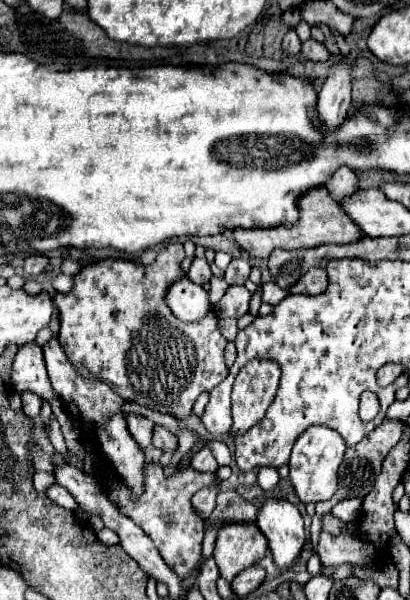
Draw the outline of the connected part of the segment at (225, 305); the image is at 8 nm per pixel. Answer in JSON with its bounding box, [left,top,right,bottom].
[214,287,250,317]

